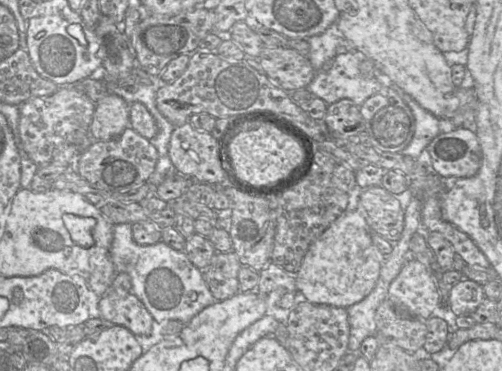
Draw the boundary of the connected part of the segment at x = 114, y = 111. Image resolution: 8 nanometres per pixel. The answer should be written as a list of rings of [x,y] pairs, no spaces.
[[[110,93],[96,103],[90,136],[93,140],[117,138],[130,124],[130,107],[120,96]]]

